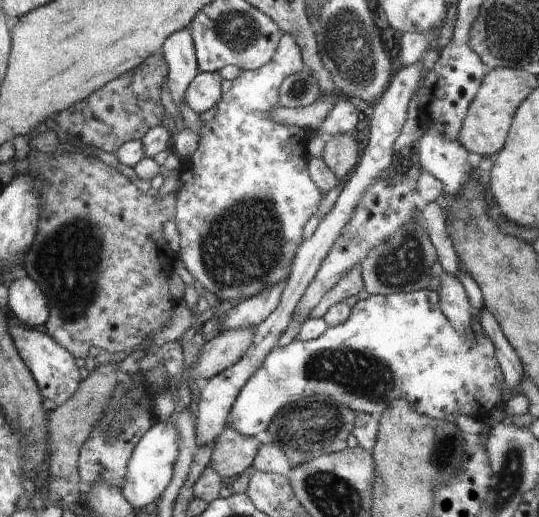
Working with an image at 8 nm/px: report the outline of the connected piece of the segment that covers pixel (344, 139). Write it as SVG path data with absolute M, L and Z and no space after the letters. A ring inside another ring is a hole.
M354 132L341 133L330 138L325 138L326 143L321 158L329 167L329 170L338 178L339 181L345 180L356 167L359 160L359 148L357 145L360 143L354 136Z

